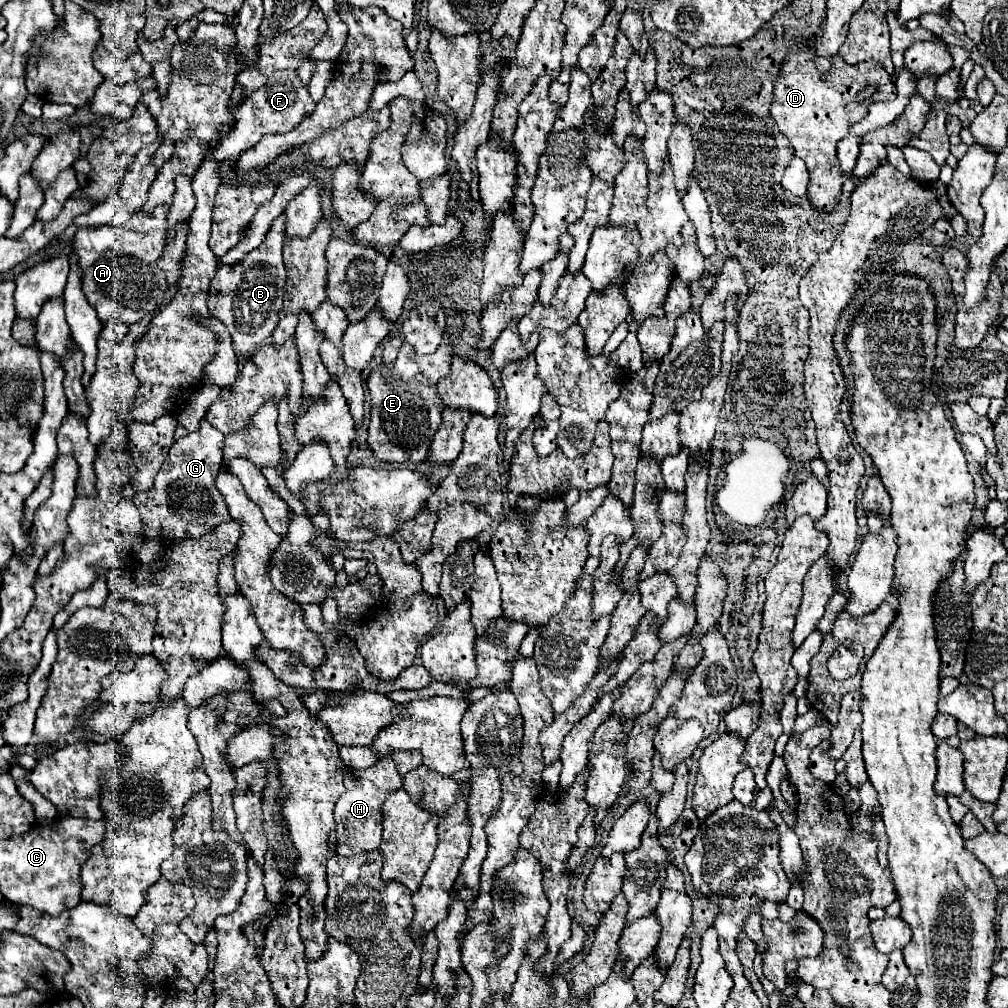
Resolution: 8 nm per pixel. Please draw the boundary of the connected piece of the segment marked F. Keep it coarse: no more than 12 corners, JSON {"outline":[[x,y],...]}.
{"outline":[[278,70],[234,110],[212,146],[236,160],[262,136],[296,128],[316,102],[294,70]]}

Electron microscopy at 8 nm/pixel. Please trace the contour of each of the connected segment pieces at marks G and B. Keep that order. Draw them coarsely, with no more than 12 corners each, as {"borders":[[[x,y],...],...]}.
{"borders":[[[200,422],[132,498],[170,546],[230,520],[216,490],[224,434]],[[284,216],[236,266],[220,266],[208,308],[234,350],[278,326]]]}

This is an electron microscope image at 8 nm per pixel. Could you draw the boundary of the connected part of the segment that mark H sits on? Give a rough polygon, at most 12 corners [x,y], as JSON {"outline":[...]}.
{"outline":[[392,758],[348,770],[334,808],[336,854],[376,850],[384,798],[402,788]]}

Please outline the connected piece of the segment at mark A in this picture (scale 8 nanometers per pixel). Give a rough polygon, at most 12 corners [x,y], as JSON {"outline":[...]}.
{"outline":[[166,208],[80,228],[72,252],[102,324],[168,292]]}

